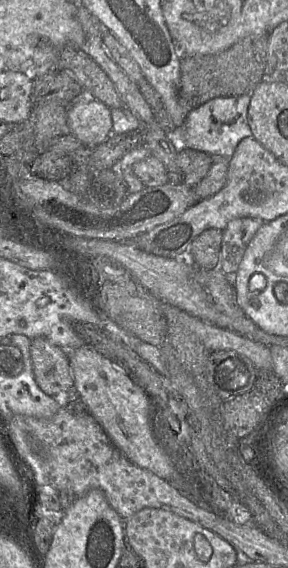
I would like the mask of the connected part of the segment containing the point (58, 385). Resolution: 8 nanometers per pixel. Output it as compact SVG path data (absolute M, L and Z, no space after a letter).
M37 337L31 339L30 353L37 385L47 395L59 399L62 408L74 391L68 352L44 337Z

